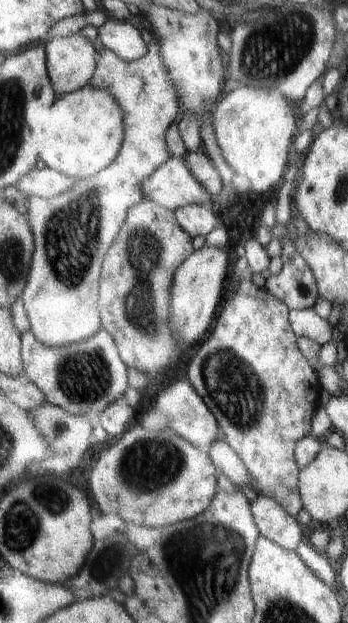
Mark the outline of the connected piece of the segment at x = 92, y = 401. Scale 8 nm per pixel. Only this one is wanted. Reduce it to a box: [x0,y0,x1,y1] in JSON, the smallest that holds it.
[23,330,130,415]

